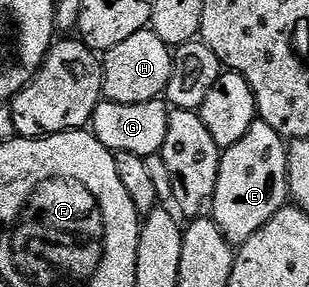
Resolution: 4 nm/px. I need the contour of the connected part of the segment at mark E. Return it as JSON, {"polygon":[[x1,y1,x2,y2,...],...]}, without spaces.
{"polygon":[[256,120,244,140,236,140,236,144,222,150,212,217,227,242,241,244,256,236,256,232,287,205,290,197,287,149,287,139,279,136,276,128,268,128,268,124]]}

